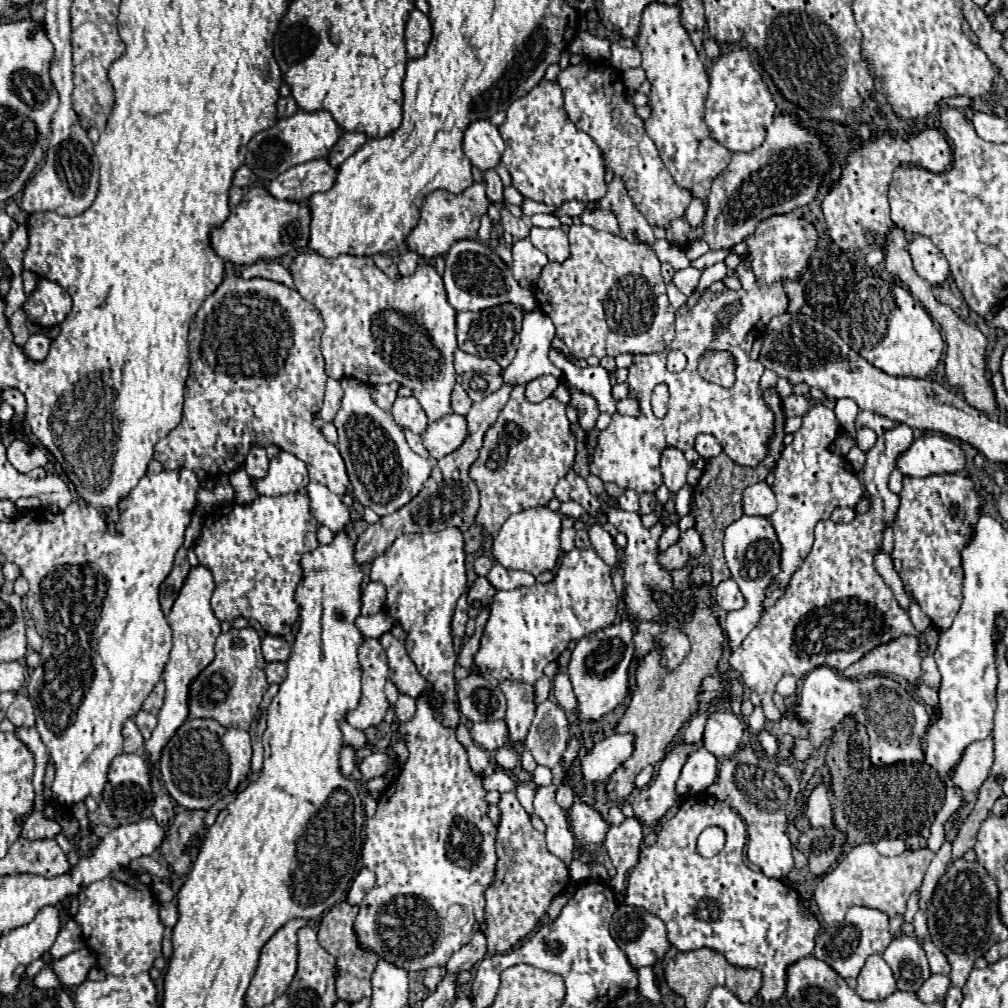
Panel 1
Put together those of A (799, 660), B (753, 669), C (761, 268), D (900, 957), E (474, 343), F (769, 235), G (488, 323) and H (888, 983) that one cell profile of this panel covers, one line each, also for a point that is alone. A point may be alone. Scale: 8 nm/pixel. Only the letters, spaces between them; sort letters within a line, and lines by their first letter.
A B
C F
D
E G
H

